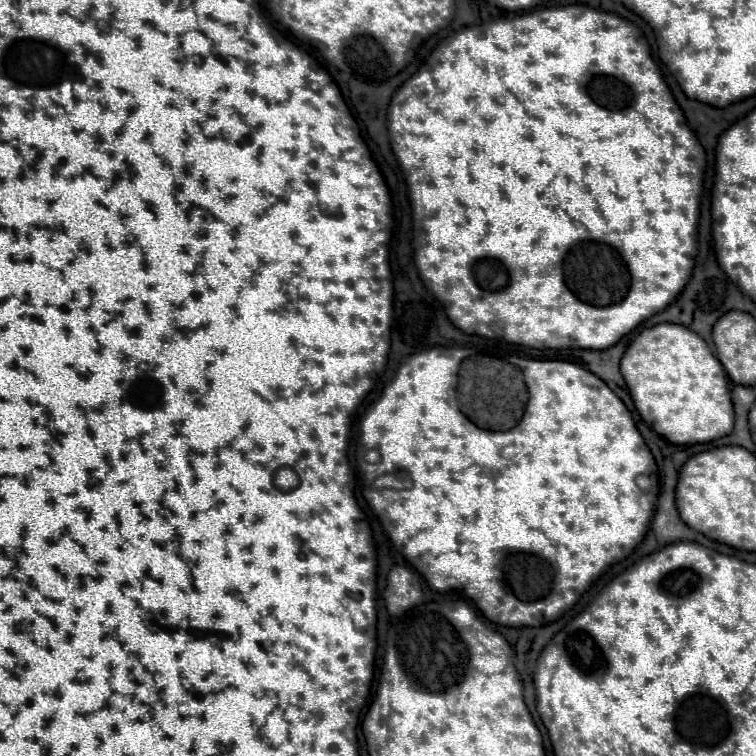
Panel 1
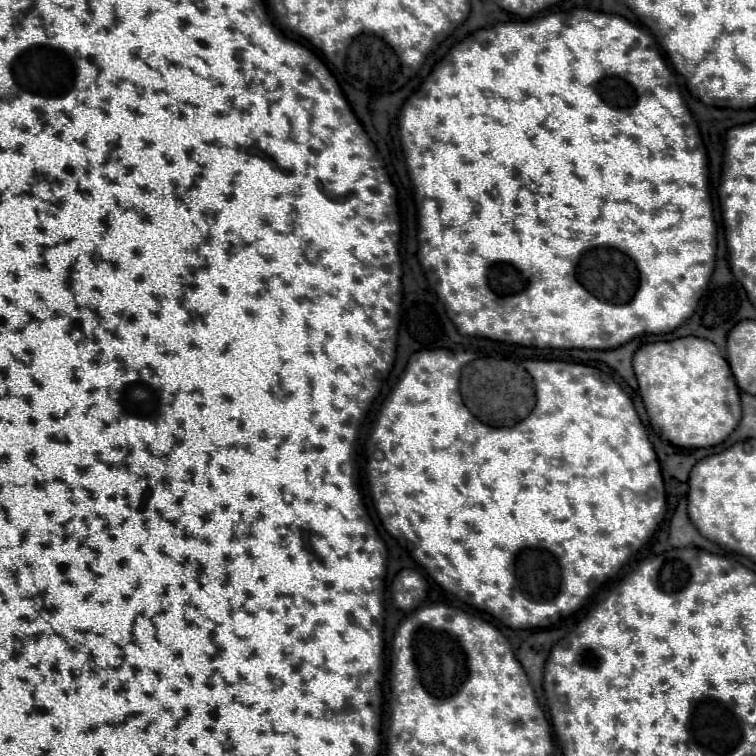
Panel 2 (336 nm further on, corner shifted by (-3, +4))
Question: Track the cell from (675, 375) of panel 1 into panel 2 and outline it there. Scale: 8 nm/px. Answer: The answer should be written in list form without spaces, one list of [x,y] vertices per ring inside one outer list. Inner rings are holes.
[[[685,336],[671,342],[651,342],[641,346],[633,356],[633,370],[639,384],[639,394],[649,414],[651,428],[663,440],[681,448],[709,448],[721,444],[741,420],[739,388],[727,360],[711,340]]]

